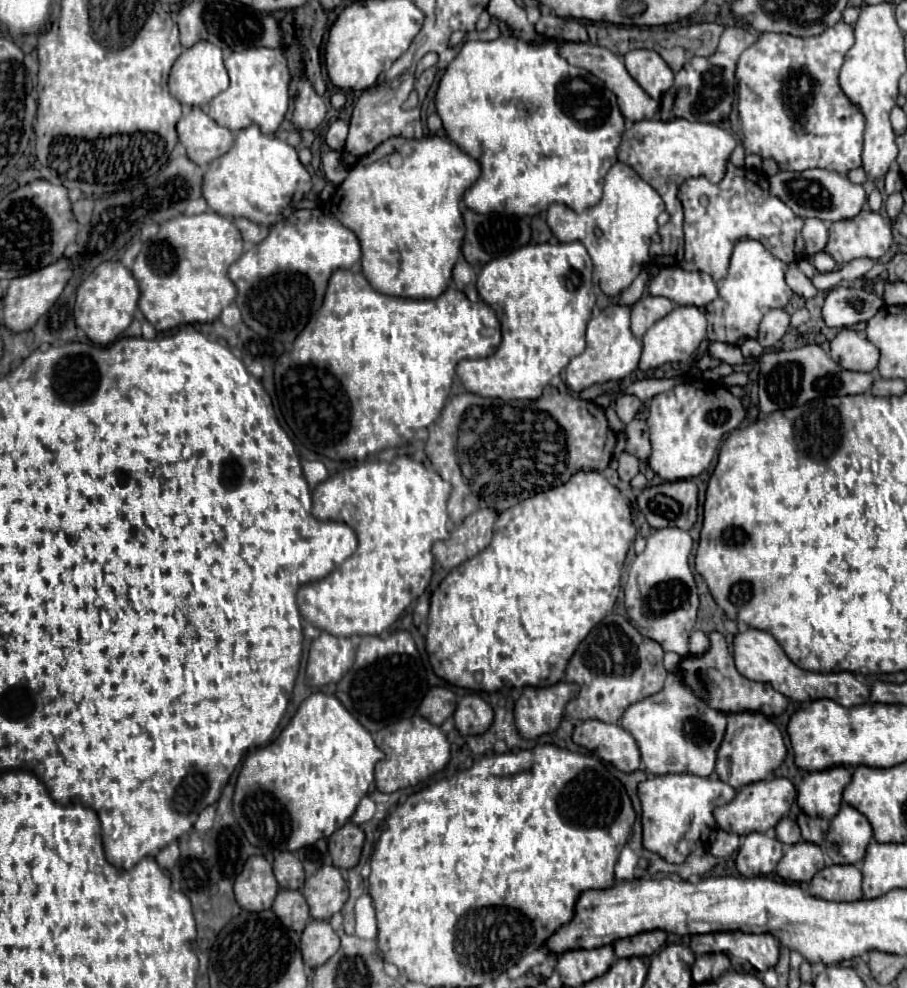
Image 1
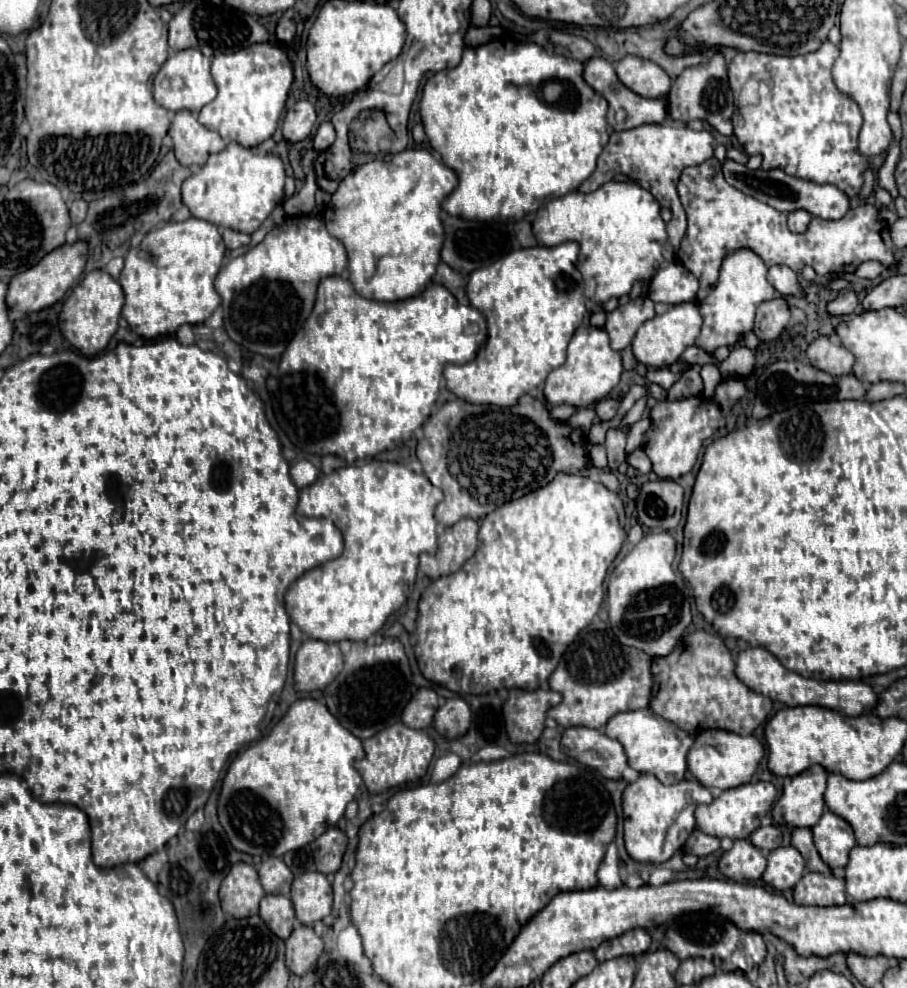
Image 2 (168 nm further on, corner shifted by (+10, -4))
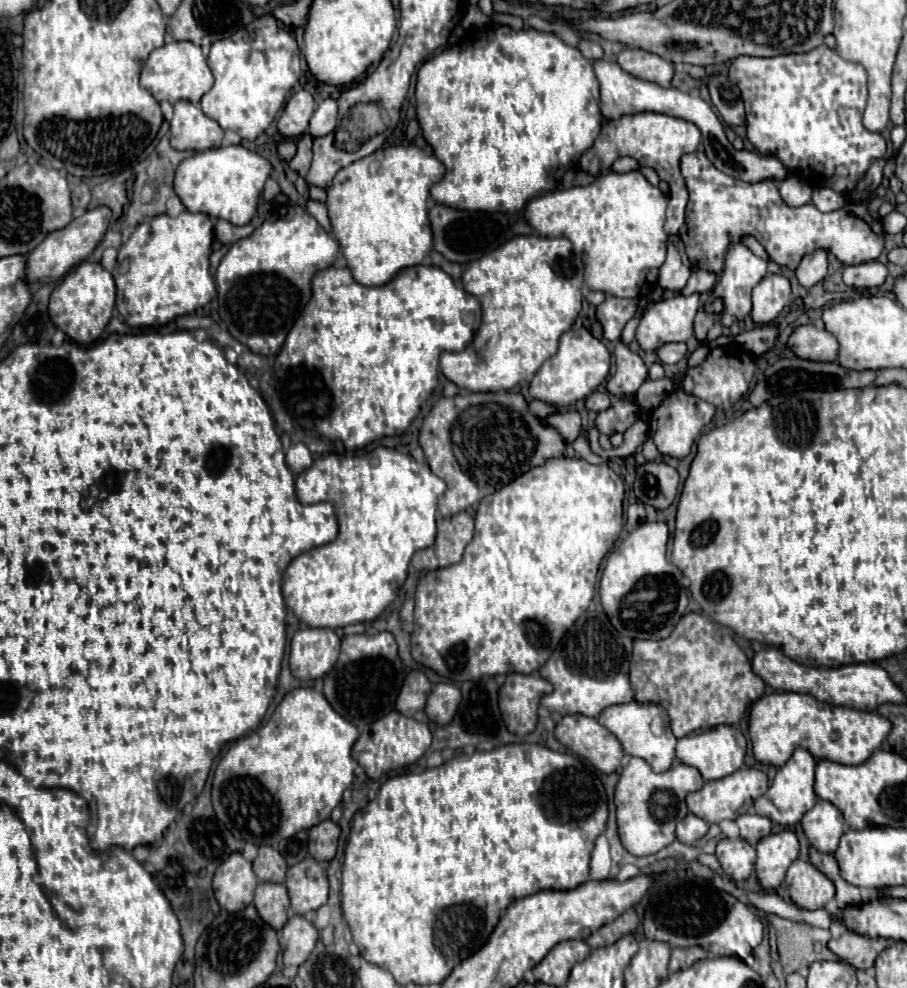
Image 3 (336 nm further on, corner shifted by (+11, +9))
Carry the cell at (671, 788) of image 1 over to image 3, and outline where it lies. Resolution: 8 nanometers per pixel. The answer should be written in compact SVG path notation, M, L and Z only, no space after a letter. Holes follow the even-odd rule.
M630 757L628 765L622 769L620 779L616 783L616 821L618 821L618 835L622 845L632 855L654 855L662 847L670 845L676 835L676 823L688 813L686 809L686 795L696 791L704 785L698 769L688 765L674 765L664 773L654 773L650 765L640 757ZM698 783L698 787L696 787Z

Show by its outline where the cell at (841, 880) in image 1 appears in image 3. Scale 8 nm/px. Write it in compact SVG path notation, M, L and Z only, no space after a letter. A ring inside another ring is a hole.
M796 859L784 879L784 885L790 893L790 899L808 911L826 907L834 899L834 883L822 875L812 863Z

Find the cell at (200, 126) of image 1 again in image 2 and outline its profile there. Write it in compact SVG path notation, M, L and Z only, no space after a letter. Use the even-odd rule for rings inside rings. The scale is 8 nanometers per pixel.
M179 110L173 116L169 136L173 138L175 156L183 166L203 166L211 154L225 148L221 136L199 124L189 110Z

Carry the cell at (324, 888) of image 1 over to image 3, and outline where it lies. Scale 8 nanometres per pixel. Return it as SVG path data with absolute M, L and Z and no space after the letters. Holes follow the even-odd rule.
M306 857L288 869L286 889L294 913L304 915L306 911L314 911L328 901L326 871L318 865L316 859Z

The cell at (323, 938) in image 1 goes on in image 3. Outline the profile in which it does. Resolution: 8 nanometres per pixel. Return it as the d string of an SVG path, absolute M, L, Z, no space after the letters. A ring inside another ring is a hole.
M292 915L280 933L280 945L284 953L284 965L302 965L318 939L316 927L302 915Z

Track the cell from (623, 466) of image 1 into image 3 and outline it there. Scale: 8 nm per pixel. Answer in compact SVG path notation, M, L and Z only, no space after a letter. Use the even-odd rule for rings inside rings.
M622 397L622 399L616 399L608 409L598 413L596 427L600 433L610 437L612 433L624 433L636 419L638 419L636 401Z

